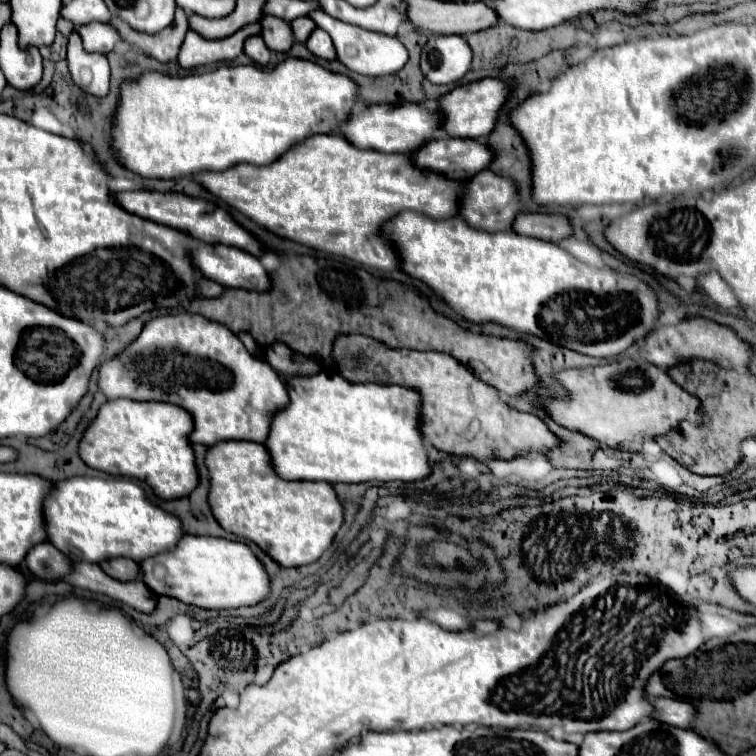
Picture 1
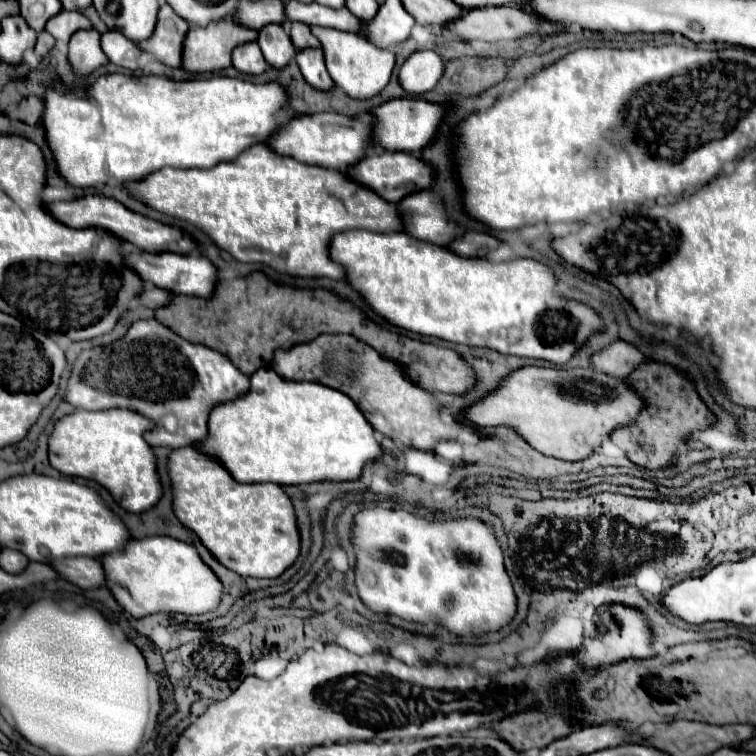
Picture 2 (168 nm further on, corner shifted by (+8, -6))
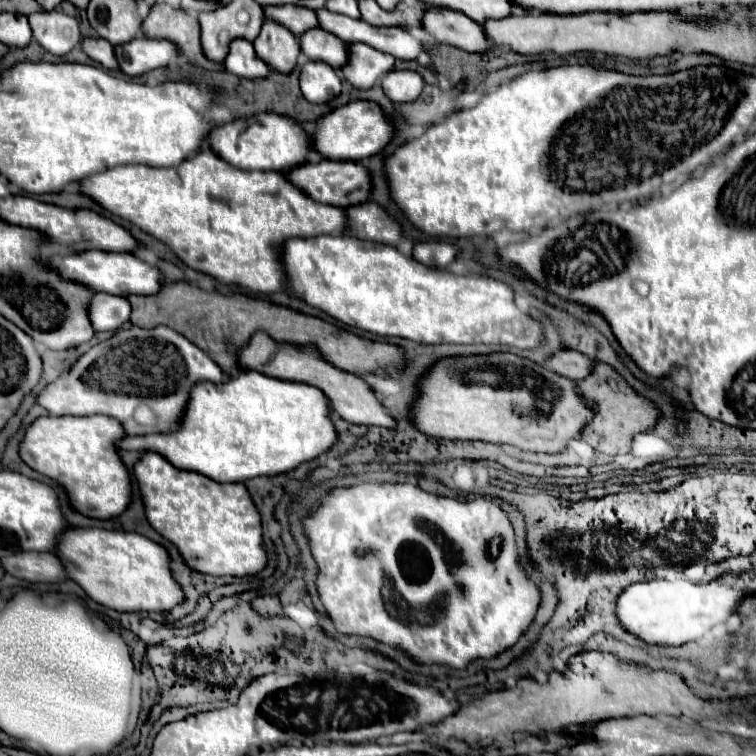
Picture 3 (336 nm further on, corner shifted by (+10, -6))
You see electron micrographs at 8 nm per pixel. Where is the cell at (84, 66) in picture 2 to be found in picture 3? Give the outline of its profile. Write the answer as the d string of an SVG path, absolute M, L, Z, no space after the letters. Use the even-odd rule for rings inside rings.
M84 37L80 43L82 51L96 63L100 63L106 69L118 69L116 57L114 57L114 47L106 39L92 39Z

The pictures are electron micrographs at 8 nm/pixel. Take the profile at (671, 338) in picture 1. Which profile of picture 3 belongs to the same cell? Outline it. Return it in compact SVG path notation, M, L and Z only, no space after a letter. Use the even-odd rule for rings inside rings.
M558 351L550 361L548 365L560 373L560 375L566 375L570 379L586 379L586 375L590 375L590 371L594 371L594 365L596 361L590 359L588 355L580 353L580 351Z

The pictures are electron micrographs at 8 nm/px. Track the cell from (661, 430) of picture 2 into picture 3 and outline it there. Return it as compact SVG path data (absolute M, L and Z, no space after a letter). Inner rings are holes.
M598 363L594 371L588 375L588 379L578 381L578 387L590 403L604 403L604 421L592 421L586 431L582 433L582 439L588 441L598 451L604 451L608 455L628 455L632 449L632 439L638 433L654 429L654 423L662 417L662 411L658 405L644 395L640 395L636 389L632 389L624 377L608 363Z

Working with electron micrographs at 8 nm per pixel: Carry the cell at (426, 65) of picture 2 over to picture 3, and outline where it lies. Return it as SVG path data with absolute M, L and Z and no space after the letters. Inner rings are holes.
M390 71L386 73L386 77L382 79L382 87L384 93L398 103L408 103L414 101L424 87L424 79L420 73L416 71Z

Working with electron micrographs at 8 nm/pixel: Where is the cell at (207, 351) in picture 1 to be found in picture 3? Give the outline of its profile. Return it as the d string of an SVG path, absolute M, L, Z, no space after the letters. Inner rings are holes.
M130 327L118 331L114 337L94 345L84 355L80 355L70 371L62 373L54 383L50 383L40 395L38 403L50 411L50 415L110 415L118 419L124 425L126 435L148 435L148 433L174 433L180 429L186 405L190 399L190 391L200 381L212 381L222 383L224 373L218 369L218 365L204 353L200 347L190 343L180 333L172 331L170 327L154 327L154 329L142 329L142 327ZM148 407L154 413L154 423L144 425L144 417L140 417L142 409Z

